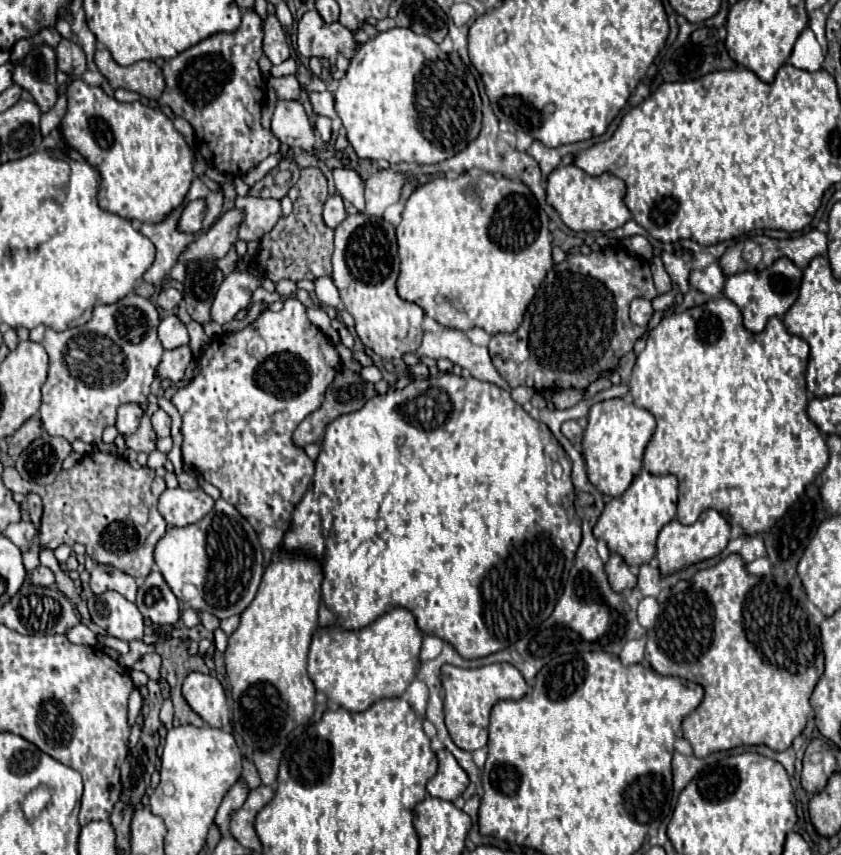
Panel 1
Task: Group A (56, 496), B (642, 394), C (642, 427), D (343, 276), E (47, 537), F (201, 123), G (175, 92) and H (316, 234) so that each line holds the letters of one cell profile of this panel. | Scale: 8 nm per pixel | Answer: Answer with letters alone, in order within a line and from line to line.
A E
B
C
D
F G
H

